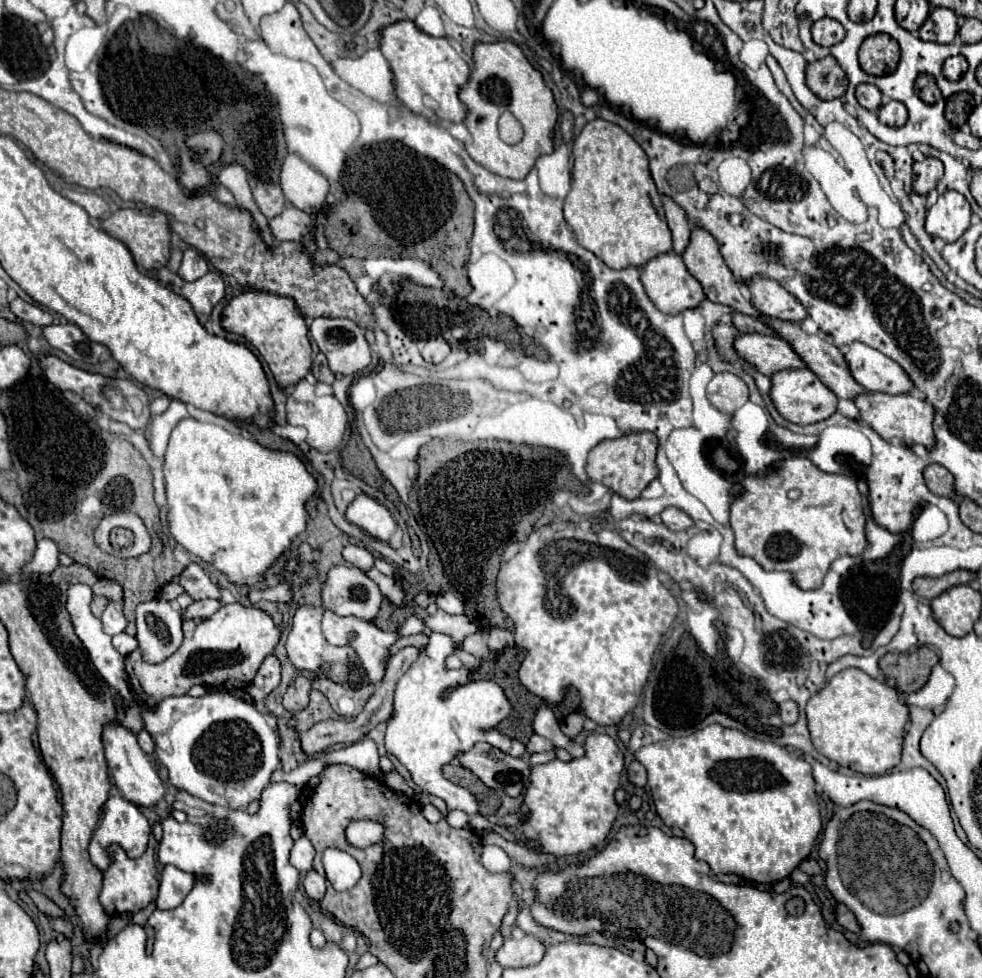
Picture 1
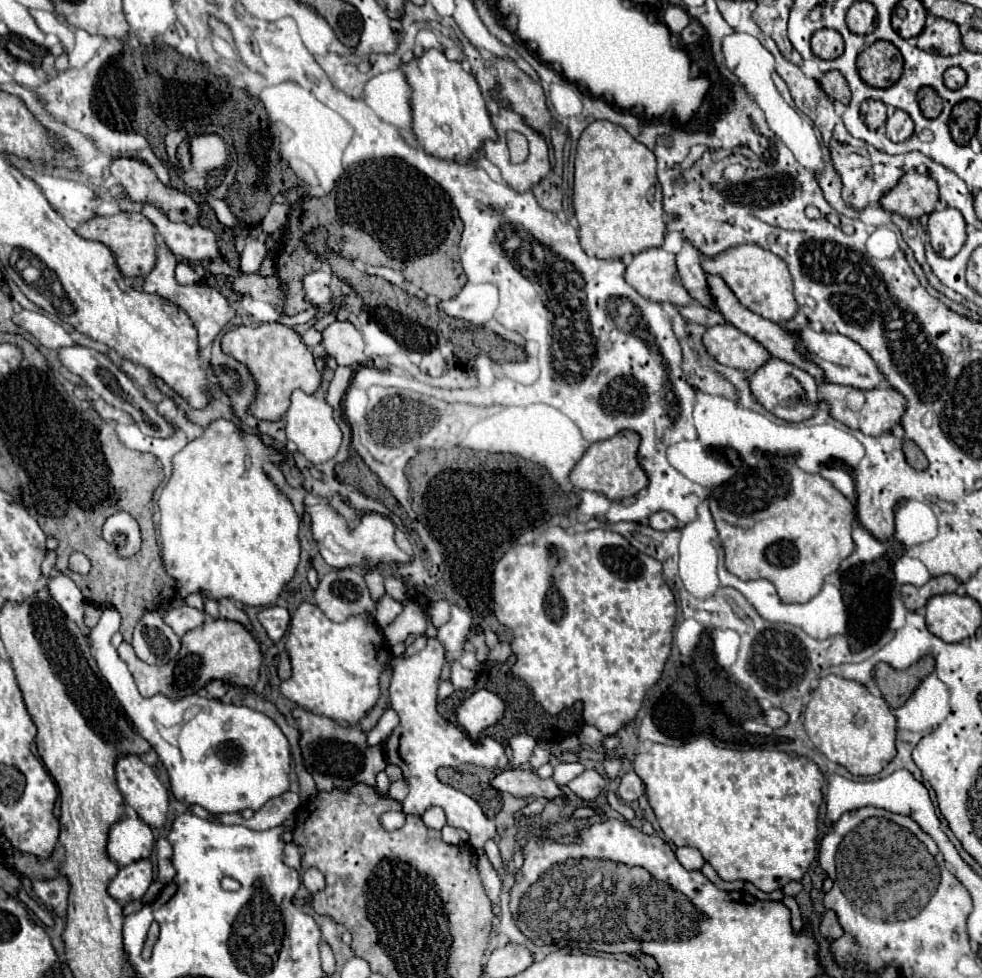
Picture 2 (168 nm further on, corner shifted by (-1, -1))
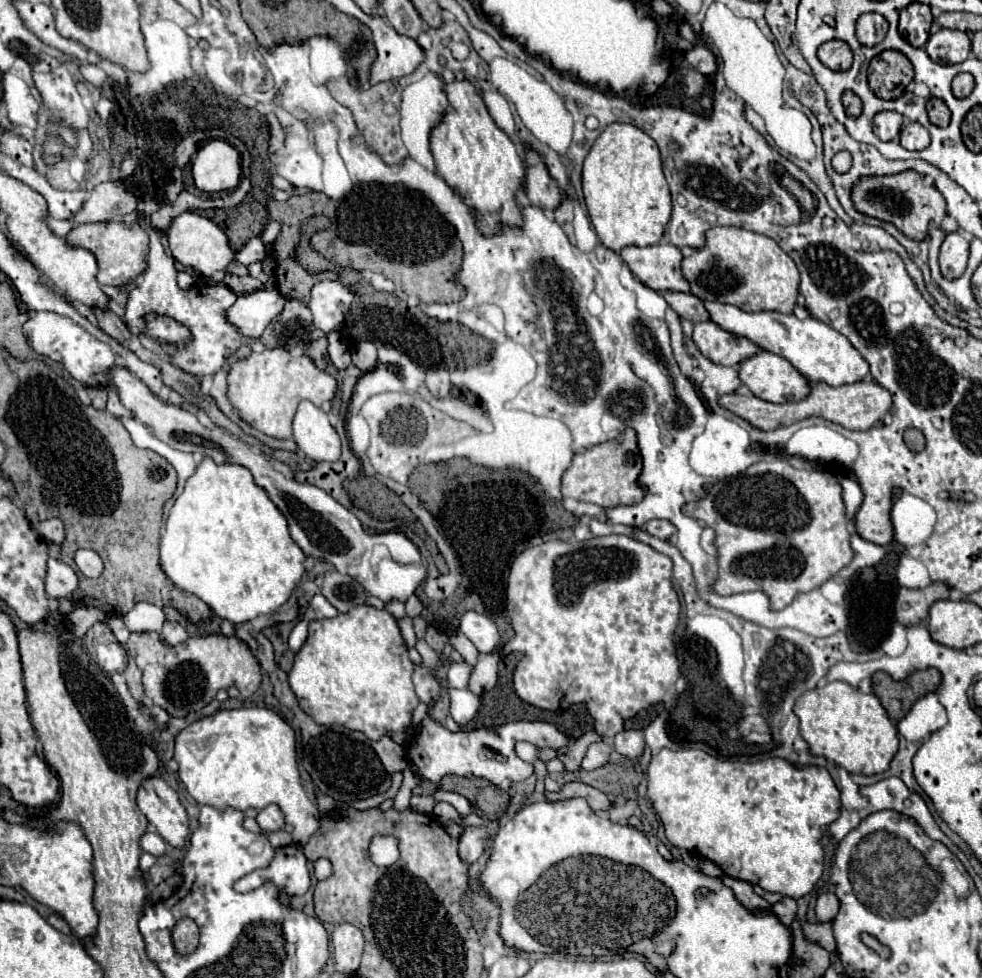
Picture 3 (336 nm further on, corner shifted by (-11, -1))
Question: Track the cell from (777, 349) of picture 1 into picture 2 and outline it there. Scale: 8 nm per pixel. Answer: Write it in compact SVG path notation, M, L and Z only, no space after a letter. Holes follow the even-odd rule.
M730 323L708 327L704 333L704 345L718 363L740 371L754 373L766 365L766 361L770 361L770 353L766 353L758 341L746 337L746 333L734 329Z

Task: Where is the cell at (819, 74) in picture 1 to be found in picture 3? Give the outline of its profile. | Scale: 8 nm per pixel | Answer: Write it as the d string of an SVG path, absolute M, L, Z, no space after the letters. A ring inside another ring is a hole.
M846 91L844 97L842 97L842 103L844 103L844 109L850 117L858 117L862 113L862 101L854 93Z

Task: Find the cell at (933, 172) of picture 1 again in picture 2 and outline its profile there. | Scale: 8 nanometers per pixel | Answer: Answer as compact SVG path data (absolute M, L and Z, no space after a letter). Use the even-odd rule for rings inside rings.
M908 171L900 183L882 197L886 211L900 213L902 217L914 219L924 213L932 213L938 203L938 185L928 173Z

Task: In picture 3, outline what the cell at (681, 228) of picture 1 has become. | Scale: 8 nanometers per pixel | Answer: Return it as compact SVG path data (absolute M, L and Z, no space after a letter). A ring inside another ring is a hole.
M704 301L704 307L716 325L720 325L722 329L726 329L728 333L736 337L746 337L748 341L752 341L764 351L784 357L808 381L824 381L828 385L846 385L846 383L856 383L870 373L868 363L852 347L852 343L842 333L832 329L828 323L822 323L814 317L800 321L794 315L784 315L778 311L746 313L734 305L722 305L716 301Z

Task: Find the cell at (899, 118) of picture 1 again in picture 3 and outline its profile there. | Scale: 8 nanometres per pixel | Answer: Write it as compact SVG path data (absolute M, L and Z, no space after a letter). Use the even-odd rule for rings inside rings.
M906 123L900 133L900 145L908 151L920 151L930 145L930 135L920 123Z

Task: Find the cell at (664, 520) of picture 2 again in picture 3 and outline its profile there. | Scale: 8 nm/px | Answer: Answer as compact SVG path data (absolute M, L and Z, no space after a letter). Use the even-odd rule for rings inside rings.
M654 519L646 523L646 531L658 539L670 539L676 533L676 527L670 521L664 519Z

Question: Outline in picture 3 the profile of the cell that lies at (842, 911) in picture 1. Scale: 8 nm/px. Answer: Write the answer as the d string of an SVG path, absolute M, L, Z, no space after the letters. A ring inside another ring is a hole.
M802 923L802 933L804 933L806 941L818 943L820 947L824 947L828 951L836 949L830 923L826 923L826 925L822 925L822 923Z

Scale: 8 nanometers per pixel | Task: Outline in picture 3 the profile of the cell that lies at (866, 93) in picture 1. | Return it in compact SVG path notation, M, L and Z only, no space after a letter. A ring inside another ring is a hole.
M882 111L874 117L874 133L882 141L898 141L904 117L896 111Z

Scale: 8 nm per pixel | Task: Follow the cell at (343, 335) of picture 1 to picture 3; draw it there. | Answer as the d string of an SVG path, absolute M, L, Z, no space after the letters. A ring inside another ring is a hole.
M360 341L360 343L356 345L356 349L352 351L352 363L354 363L362 373L372 371L372 369L378 365L376 345L370 343L370 341Z

